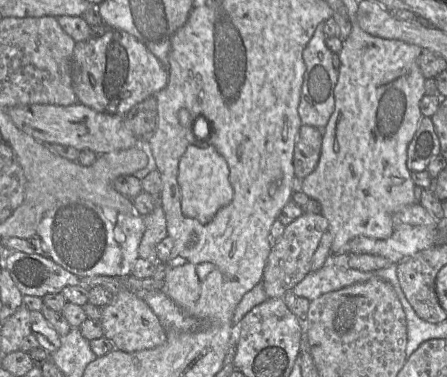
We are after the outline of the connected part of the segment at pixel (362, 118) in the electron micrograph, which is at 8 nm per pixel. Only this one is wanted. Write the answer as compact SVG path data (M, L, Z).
M351 22L352 30L348 38L343 41L343 46L339 52L340 68L338 70L338 80L334 88L335 109L324 129L322 151L319 162L315 170L303 178L301 189L310 199L318 201L322 208L322 215L329 222L329 231L332 234L333 241L331 246L332 254L348 254L348 243L358 236L365 236L373 239L386 239L394 231L393 214L401 208L418 202L415 198L415 184L411 179L411 172L407 168L407 147L414 136L418 124L422 117L419 103L425 93L425 77L419 67L419 56L423 49L417 45L410 44L396 39L385 39L370 35L363 31L357 22Z

